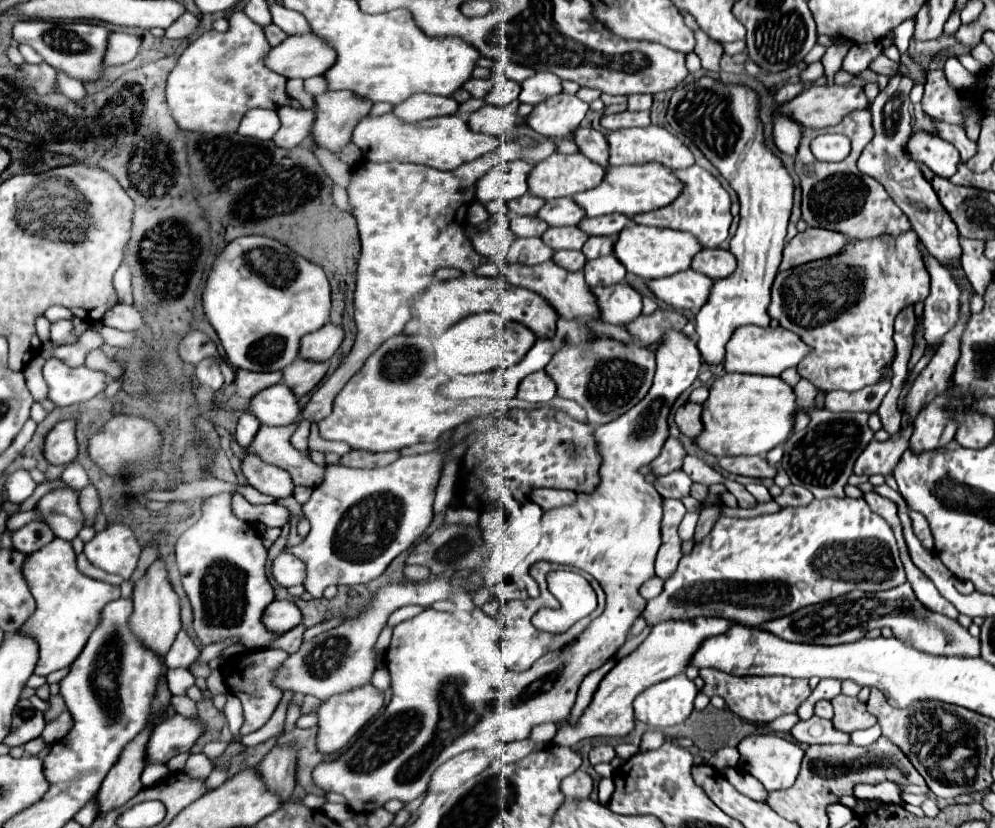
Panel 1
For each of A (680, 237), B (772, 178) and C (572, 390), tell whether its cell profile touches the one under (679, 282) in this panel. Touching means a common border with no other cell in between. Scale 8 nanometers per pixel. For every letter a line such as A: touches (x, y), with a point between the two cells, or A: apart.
A: touches (669, 275)
B: touches (707, 297)
C: touches (673, 308)

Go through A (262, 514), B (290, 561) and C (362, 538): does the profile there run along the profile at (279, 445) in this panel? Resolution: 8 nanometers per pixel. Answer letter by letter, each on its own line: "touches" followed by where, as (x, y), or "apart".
A: apart
B: apart
C: touches (322, 480)

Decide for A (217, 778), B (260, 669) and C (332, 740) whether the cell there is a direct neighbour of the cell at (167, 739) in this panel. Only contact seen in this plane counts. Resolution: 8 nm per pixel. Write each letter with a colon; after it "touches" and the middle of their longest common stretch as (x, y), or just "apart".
A: apart
B: apart
C: apart

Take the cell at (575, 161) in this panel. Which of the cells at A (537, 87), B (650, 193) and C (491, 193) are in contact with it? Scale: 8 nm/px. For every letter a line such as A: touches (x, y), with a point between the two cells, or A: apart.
A: apart
B: touches (594, 186)
C: touches (527, 178)

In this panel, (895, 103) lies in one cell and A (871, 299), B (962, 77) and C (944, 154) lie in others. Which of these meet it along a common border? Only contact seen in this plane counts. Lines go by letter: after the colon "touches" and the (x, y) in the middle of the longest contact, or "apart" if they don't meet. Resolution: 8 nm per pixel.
A: touches (916, 234)
B: apart
C: touches (908, 152)

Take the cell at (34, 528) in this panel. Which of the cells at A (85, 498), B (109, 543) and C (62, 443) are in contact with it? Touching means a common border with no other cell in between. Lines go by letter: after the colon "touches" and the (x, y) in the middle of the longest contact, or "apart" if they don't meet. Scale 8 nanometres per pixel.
A: apart
B: apart
C: apart

